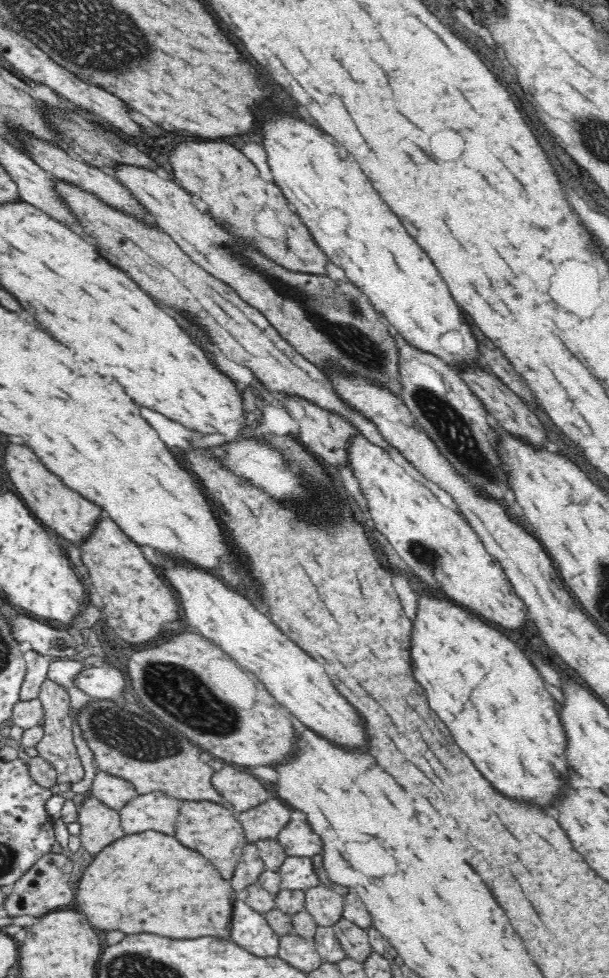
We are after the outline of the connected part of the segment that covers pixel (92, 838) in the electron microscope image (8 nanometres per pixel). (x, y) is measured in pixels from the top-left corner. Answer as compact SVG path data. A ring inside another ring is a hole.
M93 795L86 797L78 808L77 821L81 824L81 846L93 856L125 835L119 811L106 806Z

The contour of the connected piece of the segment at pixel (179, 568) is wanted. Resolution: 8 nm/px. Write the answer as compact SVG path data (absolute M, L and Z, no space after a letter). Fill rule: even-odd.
M174 564L164 568L164 576L176 590L174 594L178 594L178 602L194 630L210 638L218 648L244 666L262 682L269 694L302 720L302 724L336 744L359 747L365 744L360 716L356 716L356 710L352 710L348 701L335 690L324 668L284 636L274 623L254 608L248 598L240 596L220 578L202 568Z

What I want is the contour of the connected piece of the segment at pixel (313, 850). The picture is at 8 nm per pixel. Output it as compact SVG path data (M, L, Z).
M302 816L292 817L277 839L287 856L312 858L322 851L322 841L306 822L302 822Z

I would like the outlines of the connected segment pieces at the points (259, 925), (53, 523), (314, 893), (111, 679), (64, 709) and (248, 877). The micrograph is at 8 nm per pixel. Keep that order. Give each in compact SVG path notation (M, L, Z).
M236 898L232 912L232 940L252 955L277 957L279 935L263 917L243 900Z
M10 442L4 448L4 462L1 465L6 468L10 482L22 496L33 517L36 517L55 536L60 534L60 538L66 541L82 542L92 532L96 520L100 518L100 508L90 500L82 498L78 492L68 490L68 486L58 476L54 476L44 468L44 464L36 458L36 454L28 446Z
M318 885L305 891L305 910L308 911L317 926L330 926L336 924L343 917L344 898L340 894Z
M107 664L84 667L72 681L89 697L100 698L100 700L117 701L128 689L128 682L124 680L124 674L118 672L116 668L110 668Z
M47 678L40 687L38 700L42 703L44 711L44 737L35 746L39 758L46 760L46 763L53 767L53 771L56 771L56 784L70 782L72 785L74 782L80 782L84 776L84 769L72 740L69 692L61 684Z
M247 843L238 859L234 878L230 880L232 882L232 888L236 892L239 892L247 886L256 884L258 877L265 869L265 864L259 855L257 846Z

